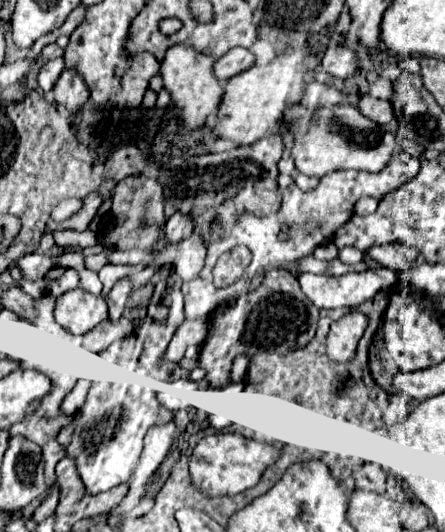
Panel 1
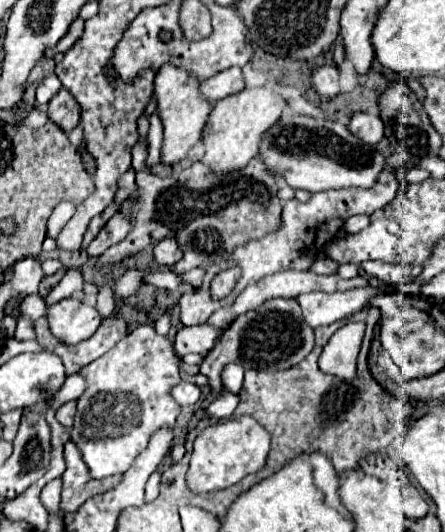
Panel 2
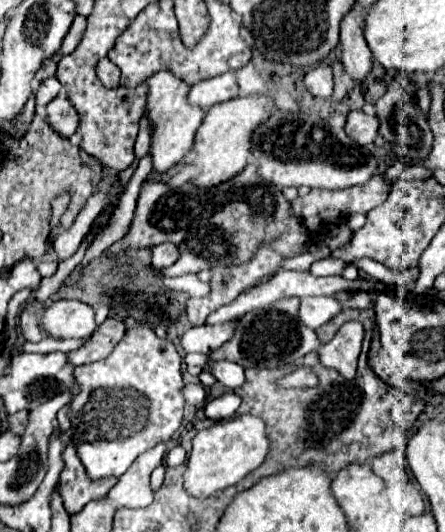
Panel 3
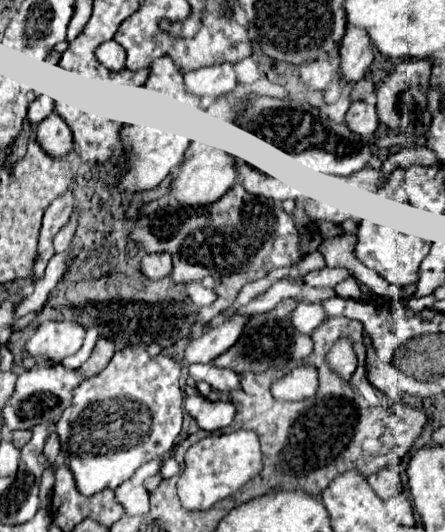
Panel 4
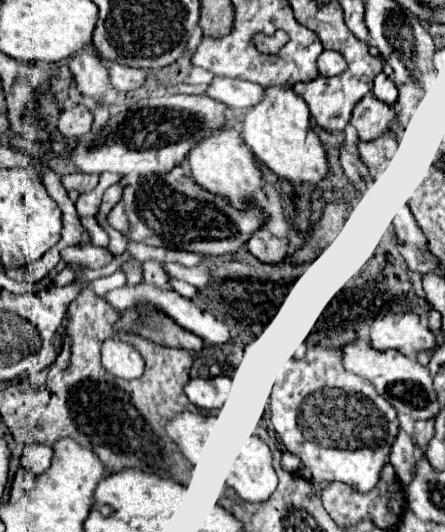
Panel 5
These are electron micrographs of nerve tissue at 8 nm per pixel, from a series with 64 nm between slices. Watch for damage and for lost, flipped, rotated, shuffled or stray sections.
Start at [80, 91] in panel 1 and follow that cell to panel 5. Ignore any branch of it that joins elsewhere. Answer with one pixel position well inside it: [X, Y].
[371, 119]

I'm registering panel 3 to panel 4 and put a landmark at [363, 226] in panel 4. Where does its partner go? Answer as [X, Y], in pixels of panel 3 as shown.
[367, 215]

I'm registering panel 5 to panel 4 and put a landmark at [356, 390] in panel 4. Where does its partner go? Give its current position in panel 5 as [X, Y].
[70, 371]

